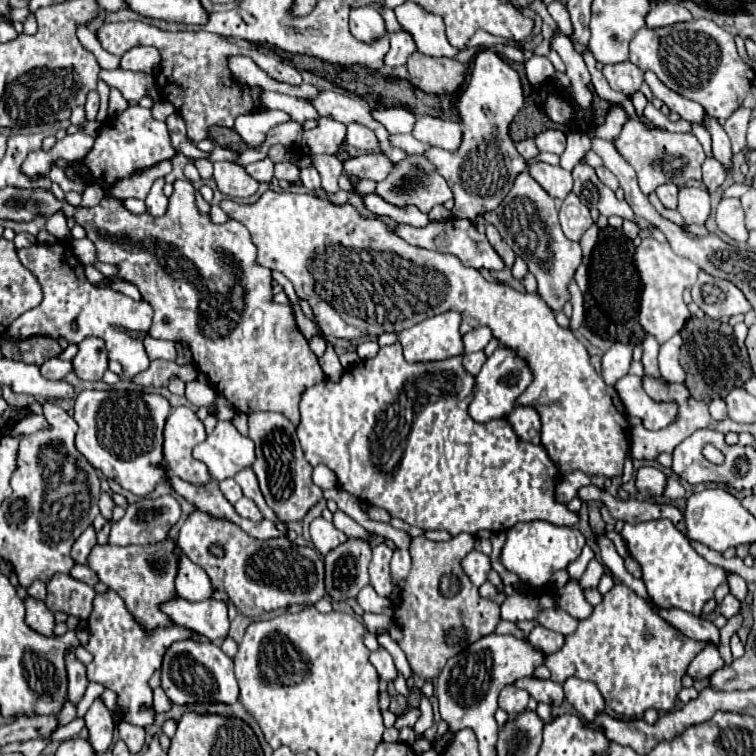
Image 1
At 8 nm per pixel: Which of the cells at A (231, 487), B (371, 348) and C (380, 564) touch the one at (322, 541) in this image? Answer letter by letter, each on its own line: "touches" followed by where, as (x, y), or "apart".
A: apart
B: apart
C: apart

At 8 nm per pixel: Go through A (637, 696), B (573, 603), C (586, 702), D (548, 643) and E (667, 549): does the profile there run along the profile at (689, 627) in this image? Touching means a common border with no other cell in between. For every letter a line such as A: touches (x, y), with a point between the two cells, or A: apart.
A: touches (675, 627)
B: apart
C: apart
D: apart
E: touches (679, 609)

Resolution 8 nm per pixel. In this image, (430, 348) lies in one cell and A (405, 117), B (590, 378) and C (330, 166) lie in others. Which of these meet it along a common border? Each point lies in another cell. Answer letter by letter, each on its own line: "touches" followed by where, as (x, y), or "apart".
A: apart
B: touches (434, 315)
C: apart

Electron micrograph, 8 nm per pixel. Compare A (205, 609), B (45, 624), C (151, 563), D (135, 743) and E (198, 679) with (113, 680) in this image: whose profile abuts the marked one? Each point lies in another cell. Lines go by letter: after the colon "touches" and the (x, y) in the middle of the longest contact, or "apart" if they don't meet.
A: touches (186, 626)
B: apart
C: touches (133, 613)
D: touches (133, 723)
E: touches (169, 646)

